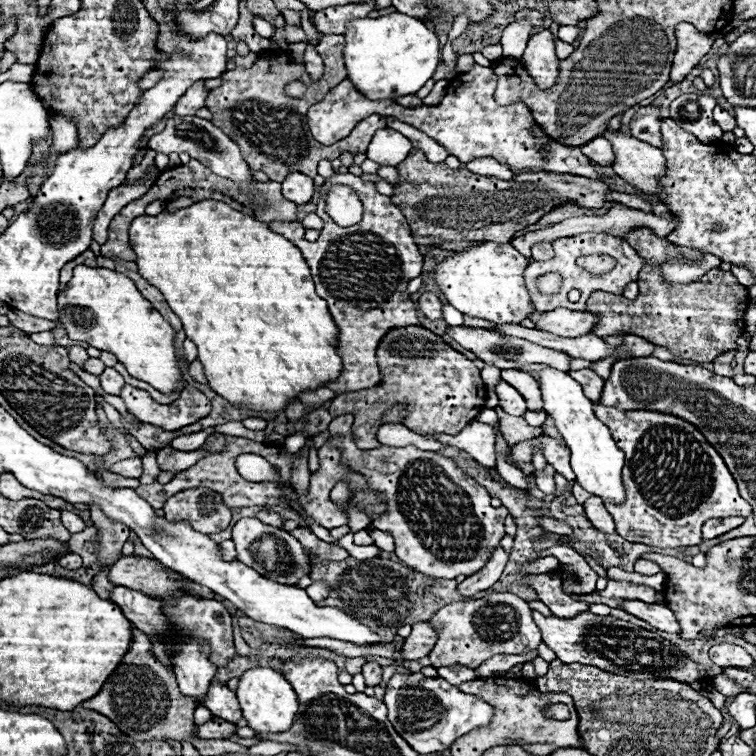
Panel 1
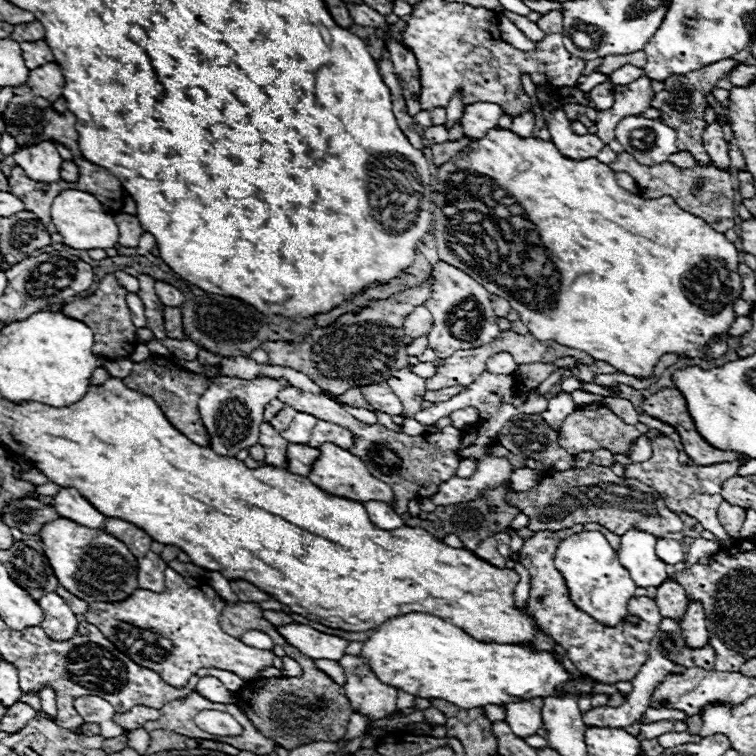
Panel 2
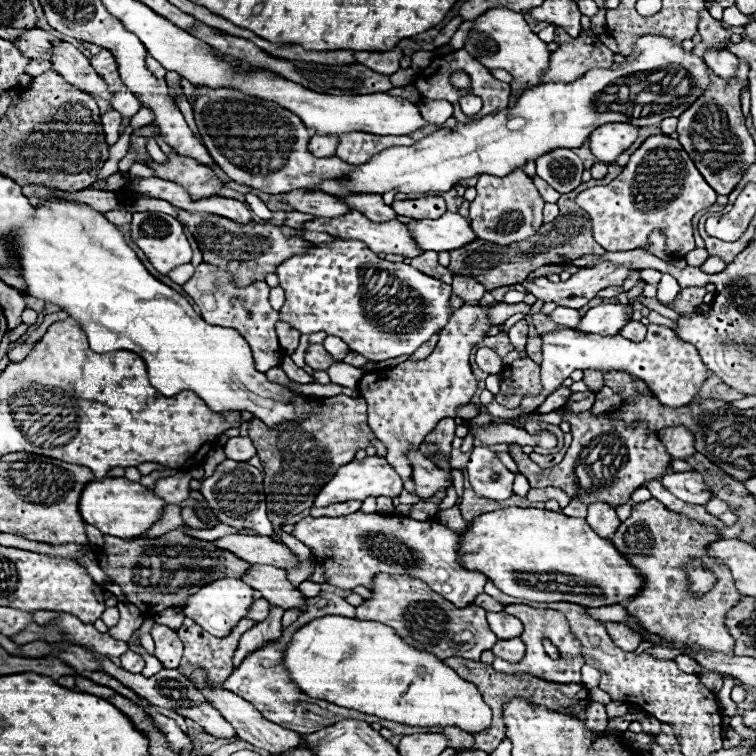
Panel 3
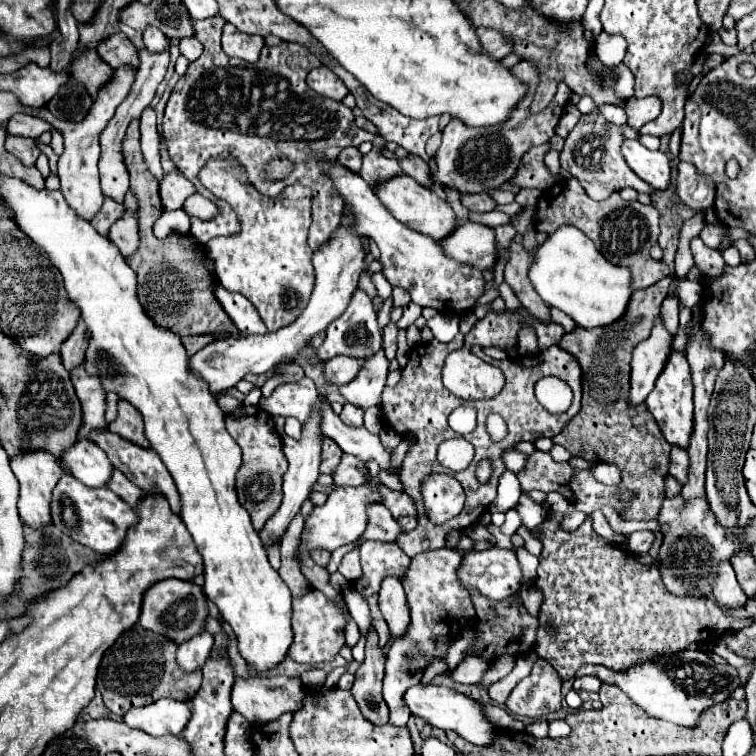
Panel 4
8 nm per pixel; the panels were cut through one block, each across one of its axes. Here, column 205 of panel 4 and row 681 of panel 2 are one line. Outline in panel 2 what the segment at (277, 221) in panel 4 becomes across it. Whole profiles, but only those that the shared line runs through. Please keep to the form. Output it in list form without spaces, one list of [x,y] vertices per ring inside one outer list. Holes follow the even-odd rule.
[[[166,568],[166,590],[150,592],[136,588],[124,602],[90,602],[84,614],[108,640],[136,664],[156,670],[170,686],[184,686],[192,674],[200,668],[220,668],[238,674],[244,682],[254,680],[256,672],[272,666],[274,654],[270,650],[258,650],[246,646],[238,638],[226,634],[220,628],[218,614],[224,608],[224,600],[208,584],[190,584],[176,570]]]

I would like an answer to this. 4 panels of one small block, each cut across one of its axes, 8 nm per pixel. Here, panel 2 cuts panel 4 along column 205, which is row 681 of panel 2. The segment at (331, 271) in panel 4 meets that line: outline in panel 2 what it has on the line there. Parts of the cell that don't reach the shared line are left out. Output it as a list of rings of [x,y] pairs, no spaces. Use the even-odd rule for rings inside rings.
[[[346,654],[344,658],[340,658],[338,664],[346,672],[344,690],[346,690],[346,696],[352,704],[352,708],[358,714],[364,714],[368,718],[368,722],[374,722],[374,720],[386,718],[388,714],[398,712],[396,688],[382,684],[374,676],[374,672],[366,664],[366,660]]]

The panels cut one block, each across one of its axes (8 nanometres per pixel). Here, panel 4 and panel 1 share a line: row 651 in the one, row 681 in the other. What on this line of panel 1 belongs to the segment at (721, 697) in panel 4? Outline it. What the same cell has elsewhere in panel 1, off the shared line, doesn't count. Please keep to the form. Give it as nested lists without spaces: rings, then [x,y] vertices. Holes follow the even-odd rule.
[[[532,610],[532,618],[540,628],[544,644],[554,650],[558,660],[566,664],[580,662],[586,666],[596,666],[604,672],[632,678],[678,678],[690,684],[702,680],[696,664],[688,656],[684,656],[674,644],[660,638],[656,632],[648,632],[636,624],[612,616],[598,616],[590,610],[580,612],[574,618],[542,616],[538,610]]]

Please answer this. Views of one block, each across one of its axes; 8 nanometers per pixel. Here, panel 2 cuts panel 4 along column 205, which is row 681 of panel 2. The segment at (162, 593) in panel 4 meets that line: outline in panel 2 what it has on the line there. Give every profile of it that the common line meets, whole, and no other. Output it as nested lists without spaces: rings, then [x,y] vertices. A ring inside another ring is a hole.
[[[576,524],[558,532],[536,532],[532,538],[524,540],[524,546],[520,550],[520,562],[528,570],[532,584],[528,610],[538,620],[538,624],[550,634],[550,638],[566,650],[568,658],[580,670],[580,674],[592,678],[594,682],[606,684],[632,680],[648,656],[648,644],[658,632],[662,616],[658,612],[656,602],[648,596],[630,598],[628,614],[634,616],[638,622],[622,620],[618,626],[604,626],[572,604],[566,582],[554,566],[554,554],[564,538],[570,538],[572,534],[578,534],[582,530],[584,526]]]

